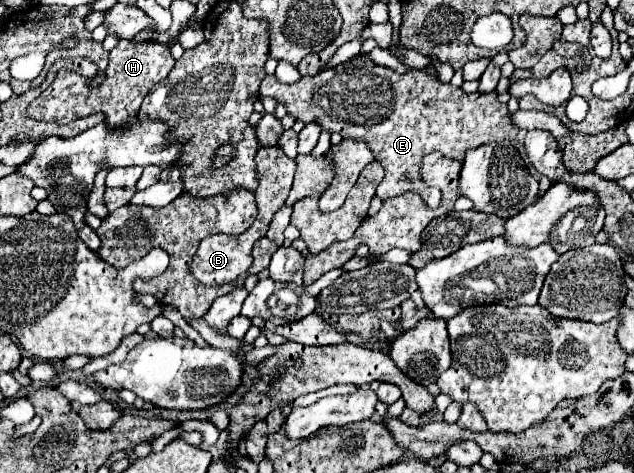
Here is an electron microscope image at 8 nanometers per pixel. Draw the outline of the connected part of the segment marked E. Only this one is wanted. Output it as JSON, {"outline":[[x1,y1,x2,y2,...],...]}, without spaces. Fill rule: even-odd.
{"outline":[[355,56,343,64,327,68,325,72,313,78,301,78,293,84,281,84,277,78,265,76,261,82,261,96,271,96,277,102,283,102,297,120,319,122,329,132,339,132,343,138,357,138,369,144,375,154,375,160,385,168,385,178,377,188,377,196,387,200,405,192,423,194,425,184,419,178,421,158,429,152,441,152,447,158,463,160,469,148,477,148,495,140,515,140,517,128,509,120,507,104,497,102,497,94,465,94,461,88,431,80,421,70,409,70,407,74,397,74,391,68,377,66,369,56]]}

